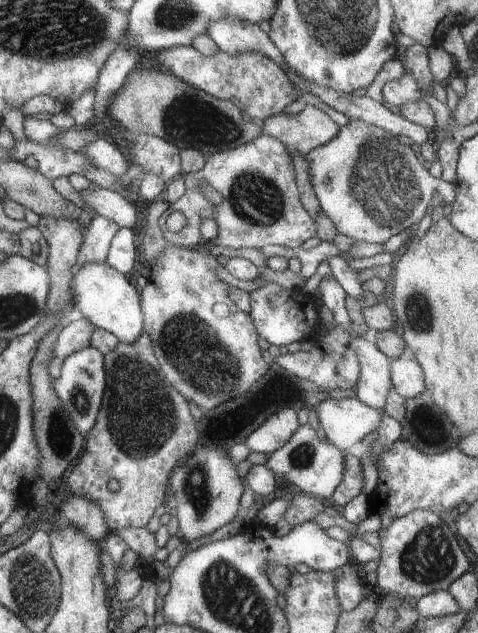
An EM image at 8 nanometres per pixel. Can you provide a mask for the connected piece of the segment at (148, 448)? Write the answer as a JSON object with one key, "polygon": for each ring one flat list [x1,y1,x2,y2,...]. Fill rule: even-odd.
{"polygon":[[141,333,141,336,132,343,120,342,115,347,115,350,104,355,104,365,105,372,107,373,106,387,96,418,96,426,86,434,88,442,85,443,85,450,81,455,79,462,73,466,73,469,69,472,69,476,67,476,66,490,83,495,88,499,98,502,102,506,111,532,117,532,118,530,129,527,143,528,146,527,149,520,151,520,153,512,163,504,165,496,169,494,171,475,174,473,175,466,177,466,185,456,191,456,196,451,197,442,199,442,201,434,199,434,199,430,197,430,197,422,195,422,195,418,193,418,193,416,191,416,191,412,189,412,189,402,187,402,179,392,175,392,175,390,171,388,171,384,163,378,163,374,161,374,160,361,157,360,156,353,154,352,152,337,149,336,148,333],[109,480,117,480,119,483,119,490,111,492,111,490,109,490]]}

